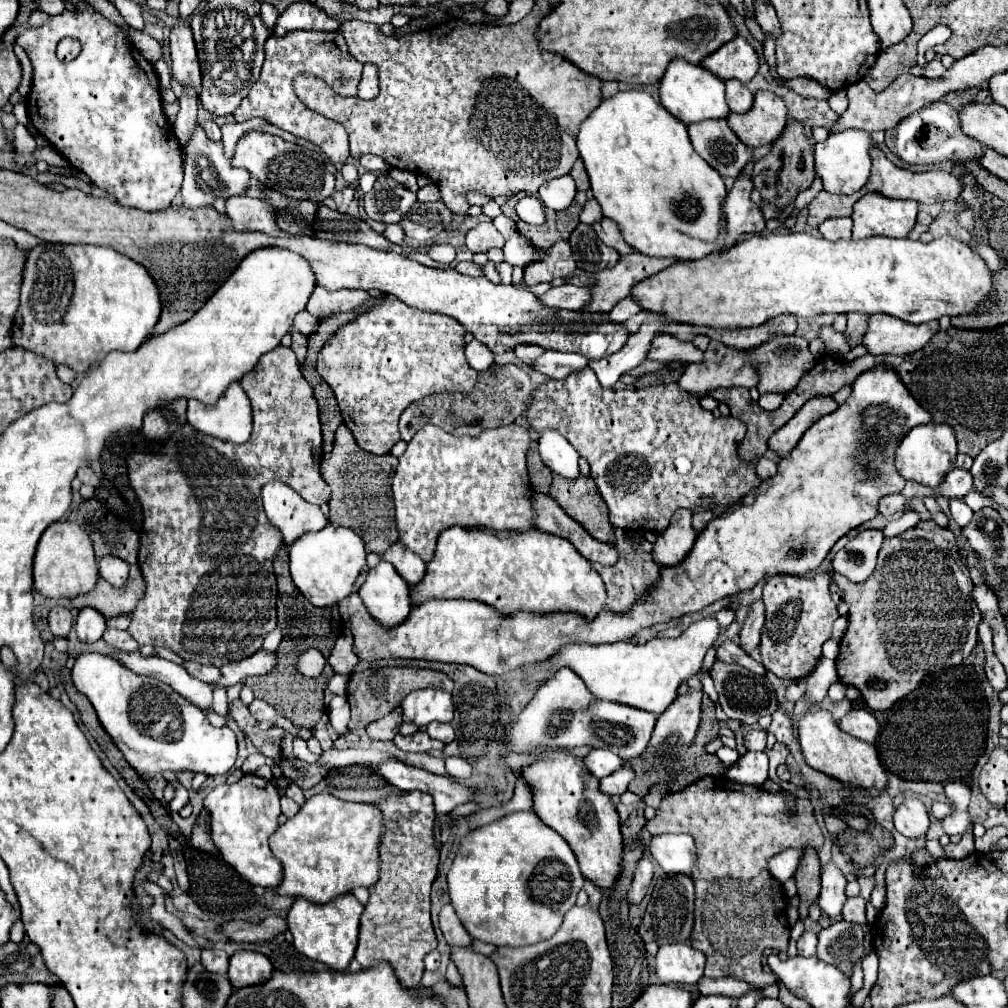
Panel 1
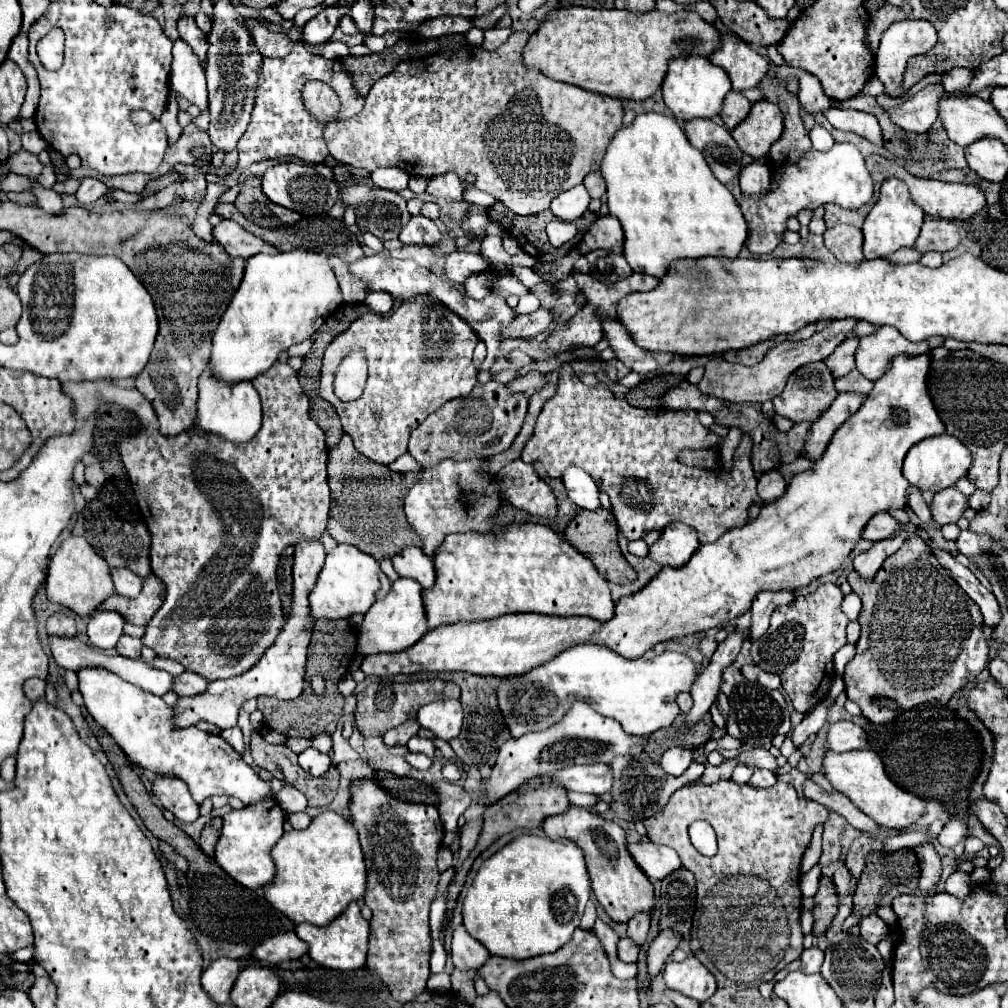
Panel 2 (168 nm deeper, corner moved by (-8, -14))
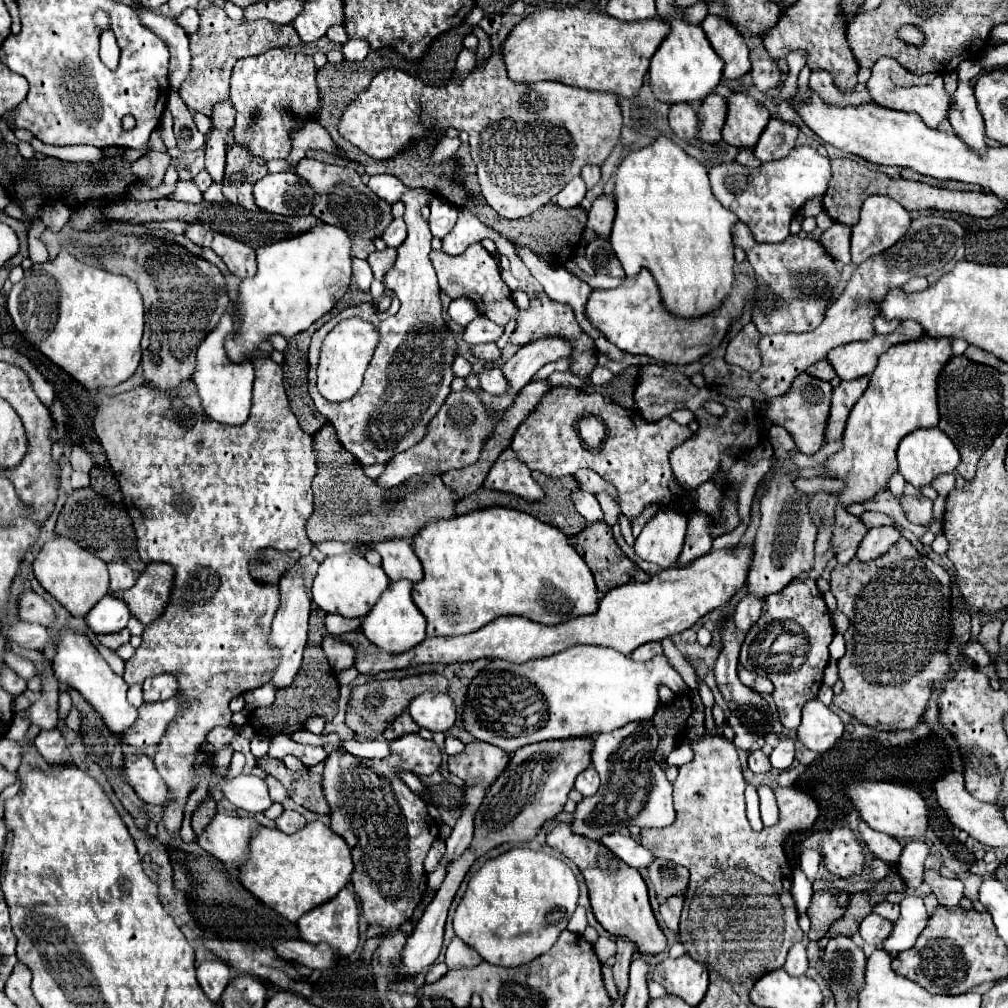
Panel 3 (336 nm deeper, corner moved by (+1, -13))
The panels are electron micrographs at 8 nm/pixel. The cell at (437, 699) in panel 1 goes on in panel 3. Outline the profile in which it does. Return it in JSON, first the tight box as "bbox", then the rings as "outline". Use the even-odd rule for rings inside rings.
{"bbox":[407,692,457,732],"outline":[[[423,692],[421,696],[411,700],[407,710],[421,728],[427,728],[431,732],[447,732],[457,718],[449,694]]]}

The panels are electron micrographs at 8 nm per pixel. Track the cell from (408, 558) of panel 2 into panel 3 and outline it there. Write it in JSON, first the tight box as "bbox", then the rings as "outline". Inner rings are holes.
{"bbox":[375,540,423,582],"outline":[[[385,540],[375,544],[375,550],[381,554],[383,564],[381,568],[385,570],[385,574],[389,576],[389,580],[411,580],[411,582],[419,582],[423,578],[423,570],[421,570],[421,562],[413,552],[413,546],[409,544],[409,540]]]}

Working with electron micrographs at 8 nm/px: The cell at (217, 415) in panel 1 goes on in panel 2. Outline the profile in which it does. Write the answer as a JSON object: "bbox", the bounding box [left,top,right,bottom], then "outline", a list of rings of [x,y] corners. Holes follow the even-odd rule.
{"bbox":[196,369,262,445],"outline":[[[206,369],[200,375],[200,395],[196,403],[196,415],[198,415],[198,427],[206,433],[220,435],[222,439],[244,445],[250,443],[262,425],[262,409],[260,409],[260,397],[250,381],[242,381],[236,385],[224,385],[212,379],[212,371]]]}

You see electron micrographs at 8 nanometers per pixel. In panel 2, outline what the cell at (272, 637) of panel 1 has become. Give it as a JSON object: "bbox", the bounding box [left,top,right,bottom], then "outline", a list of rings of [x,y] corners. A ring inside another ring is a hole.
{"bbox":[308,543,390,623],"outline":[[[348,543],[336,545],[326,555],[326,563],[320,569],[320,575],[308,595],[310,621],[312,623],[316,623],[318,619],[336,621],[336,619],[352,617],[356,613],[366,613],[370,609],[370,605],[376,601],[378,593],[382,593],[382,589],[386,593],[390,587],[388,581],[382,585],[380,577],[382,577],[382,571],[380,571],[380,565],[374,557],[370,557],[368,553],[362,553],[358,547],[348,545]]]}

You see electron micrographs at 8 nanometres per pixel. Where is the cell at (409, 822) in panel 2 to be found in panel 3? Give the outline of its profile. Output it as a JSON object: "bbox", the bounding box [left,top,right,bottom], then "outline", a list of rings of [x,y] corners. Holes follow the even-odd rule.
{"bbox":[323,734,441,970],"outline":[[[407,734],[391,742],[391,754],[387,758],[357,758],[343,748],[333,750],[325,760],[323,770],[323,794],[331,808],[331,830],[347,840],[347,846],[353,854],[355,870],[351,874],[351,882],[355,892],[363,904],[363,918],[373,924],[381,922],[383,934],[389,934],[379,944],[379,960],[381,964],[389,966],[391,970],[399,964],[401,948],[407,940],[407,934],[399,932],[399,926],[413,916],[415,906],[419,904],[425,888],[427,888],[427,874],[423,870],[423,860],[431,848],[431,844],[439,836],[439,824],[431,818],[425,802],[415,796],[409,786],[399,778],[399,770],[409,770],[413,774],[433,774],[441,764],[441,750],[433,740],[423,740],[419,734]]]}

